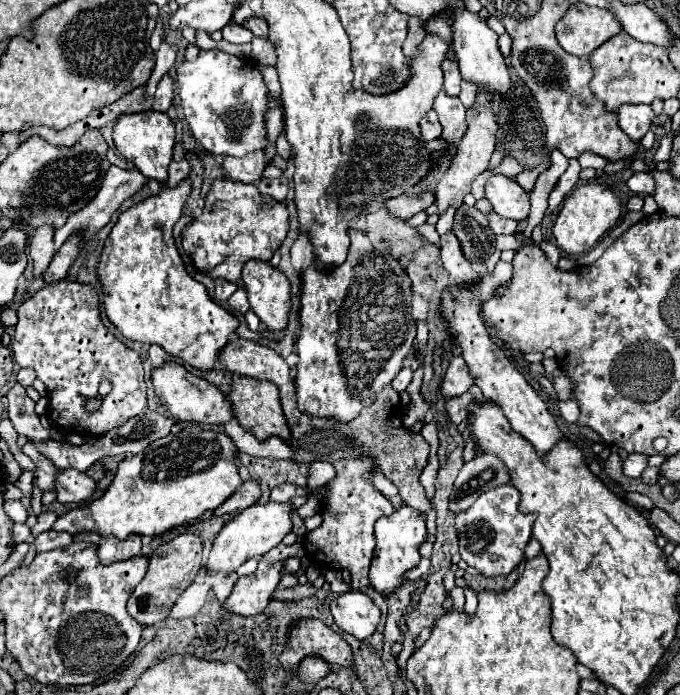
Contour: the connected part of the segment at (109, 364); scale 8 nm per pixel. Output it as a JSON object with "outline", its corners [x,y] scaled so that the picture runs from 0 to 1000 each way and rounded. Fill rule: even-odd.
{"outline":[[[91,401],[35,430],[26,442],[26,465],[15,499],[21,519],[29,528],[50,531],[56,545],[74,563],[71,603],[91,620],[147,629],[162,617],[182,612],[215,586],[209,517],[150,465],[147,433],[132,410]],[[153,545],[165,551],[165,563],[150,571],[150,583],[135,597],[138,606],[132,606],[124,577],[141,571]]]}

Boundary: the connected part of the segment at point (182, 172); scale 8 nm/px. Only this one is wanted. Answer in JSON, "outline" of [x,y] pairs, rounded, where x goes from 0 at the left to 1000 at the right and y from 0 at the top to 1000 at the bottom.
{"outline":[[[274,229],[253,232],[250,240],[247,240],[247,263],[244,266],[259,269],[262,263],[268,263],[279,252],[279,246],[282,246],[282,240],[279,240],[279,235]]]}

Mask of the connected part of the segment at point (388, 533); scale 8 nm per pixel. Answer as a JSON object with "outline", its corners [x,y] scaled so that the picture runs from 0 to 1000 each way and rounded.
{"outline":[[[591,729],[579,735],[574,744],[556,747],[553,750],[553,790],[550,790],[550,804],[544,816],[544,845],[559,853],[582,853],[594,839],[597,839],[597,822],[609,819],[621,799],[618,799],[618,784],[626,781],[626,755],[624,747],[618,747],[621,735],[609,735],[603,729]]]}

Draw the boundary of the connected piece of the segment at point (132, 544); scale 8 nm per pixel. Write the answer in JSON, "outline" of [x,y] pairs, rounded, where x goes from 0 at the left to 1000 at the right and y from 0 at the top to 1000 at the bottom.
{"outline":[[[194,767],[191,773],[185,773],[185,778],[176,778],[174,773],[150,773],[147,784],[144,784],[144,804],[153,813],[162,813],[168,807],[182,807],[191,804],[197,799],[203,799],[209,790],[209,770],[203,773],[203,767]]]}

